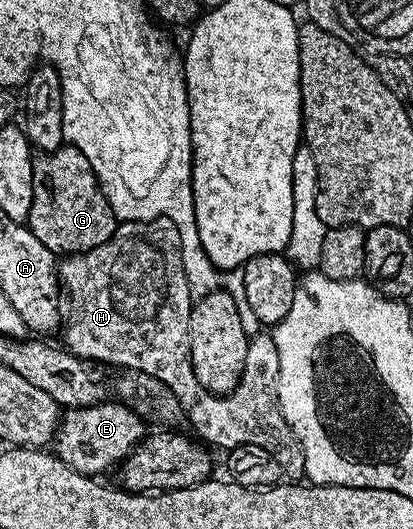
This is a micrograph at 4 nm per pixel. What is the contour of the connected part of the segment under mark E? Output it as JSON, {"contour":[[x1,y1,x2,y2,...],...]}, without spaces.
{"contour":[[119,400,107,401,68,409,59,419,59,429,53,439,53,453,79,474,103,476,99,474,106,470,114,471,145,437,144,419,132,407]]}

